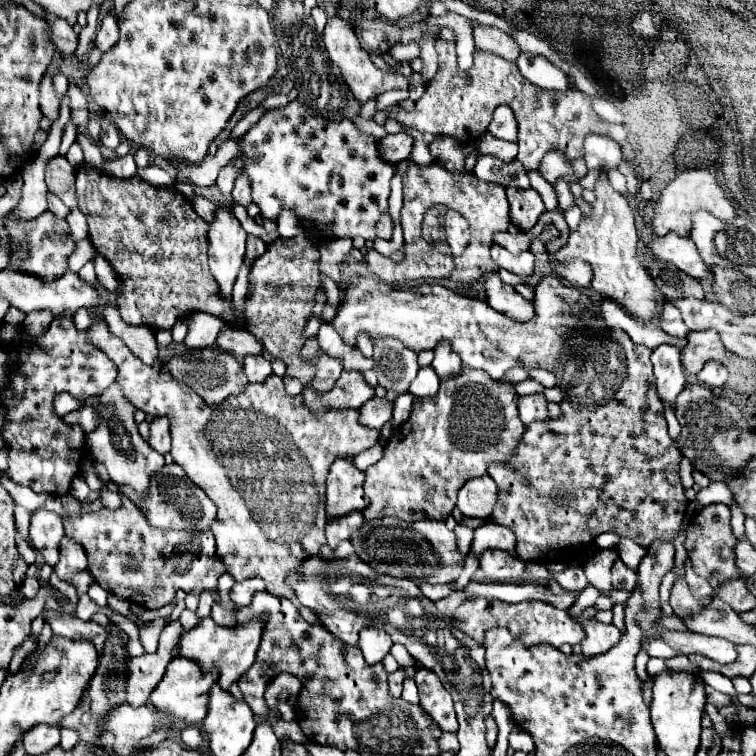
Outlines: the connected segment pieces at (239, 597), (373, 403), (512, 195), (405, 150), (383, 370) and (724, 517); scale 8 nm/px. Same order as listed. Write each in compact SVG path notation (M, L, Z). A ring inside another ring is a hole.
M250 578L250 580L244 580L244 582L236 582L230 590L230 598L236 606L248 606L254 592L258 592L258 590L264 590L264 580Z
M372 398L362 408L358 408L358 412L360 424L380 430L392 418L392 402L388 402L386 398Z
M506 188L506 196L510 202L510 222L520 230L530 230L544 210L544 202L540 194L534 188L528 190Z
M398 132L398 134L388 134L386 138L382 138L378 142L378 152L382 160L388 162L400 162L402 158L408 158L412 152L412 136L408 136L406 132Z
M394 338L378 340L374 344L374 370L382 388L404 394L418 372L416 352L408 350L404 344L400 344L400 340Z
M710 504L696 516L694 524L688 528L684 546L688 550L688 556L694 562L696 572L702 578L708 578L716 570L716 572L720 572L720 582L726 582L726 580L738 578L738 570L734 566L734 544L736 544L736 536L732 534L728 506L726 504Z

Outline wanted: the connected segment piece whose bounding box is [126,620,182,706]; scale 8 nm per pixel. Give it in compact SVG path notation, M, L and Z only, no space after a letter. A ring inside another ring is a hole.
M170 622L164 626L158 642L158 650L154 654L142 654L138 658L130 658L128 662L128 692L126 702L132 706L142 706L148 700L148 694L162 680L166 664L172 660L172 650L178 644L182 632L182 624Z

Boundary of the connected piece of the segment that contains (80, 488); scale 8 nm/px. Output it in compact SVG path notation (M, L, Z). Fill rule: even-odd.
M76 476L76 478L72 480L70 494L72 494L76 500L80 500L80 502L88 498L90 488L88 488L88 484L86 484L86 480L84 480L82 476Z

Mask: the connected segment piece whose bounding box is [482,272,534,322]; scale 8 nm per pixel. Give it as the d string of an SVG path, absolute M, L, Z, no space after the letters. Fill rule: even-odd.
M484 272L482 276L484 290L486 290L486 302L494 308L500 310L514 320L530 320L534 316L534 306L526 298L522 298L512 286L506 286L498 272Z

